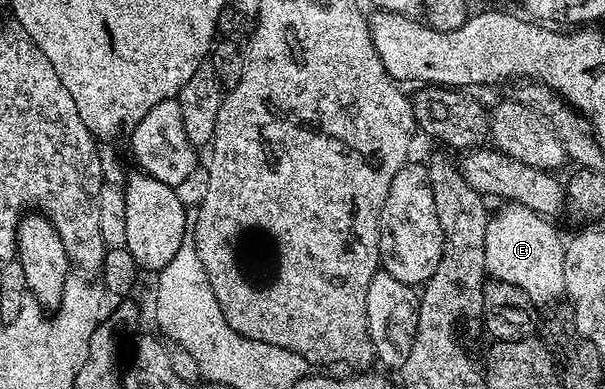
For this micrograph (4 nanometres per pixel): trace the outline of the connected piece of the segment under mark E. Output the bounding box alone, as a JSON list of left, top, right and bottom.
[485,204,565,291]

